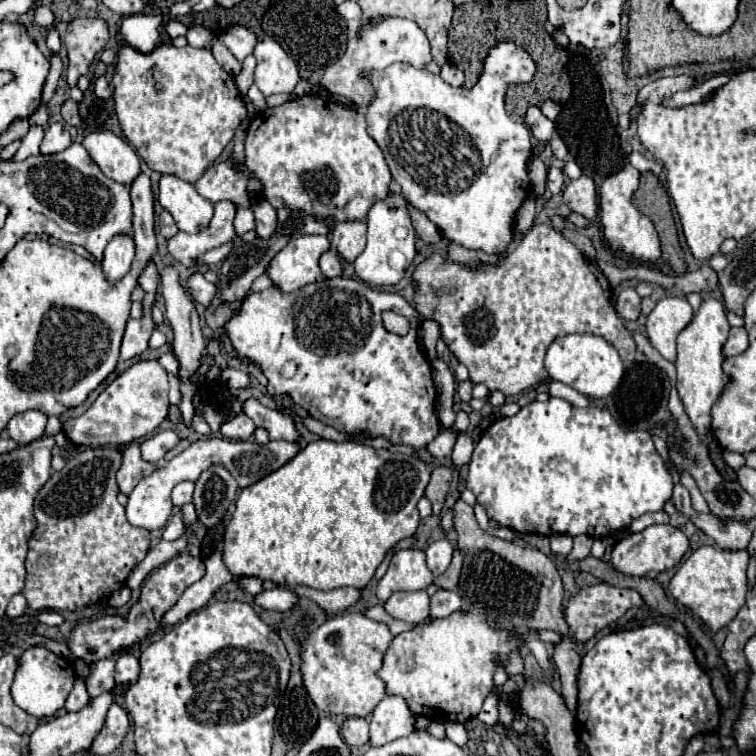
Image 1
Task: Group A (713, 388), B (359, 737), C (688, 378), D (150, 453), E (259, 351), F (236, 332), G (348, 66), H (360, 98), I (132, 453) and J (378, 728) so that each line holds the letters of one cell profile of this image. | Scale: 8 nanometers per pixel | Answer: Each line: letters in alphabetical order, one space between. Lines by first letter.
A C
B
D
E F
G H
I
J

